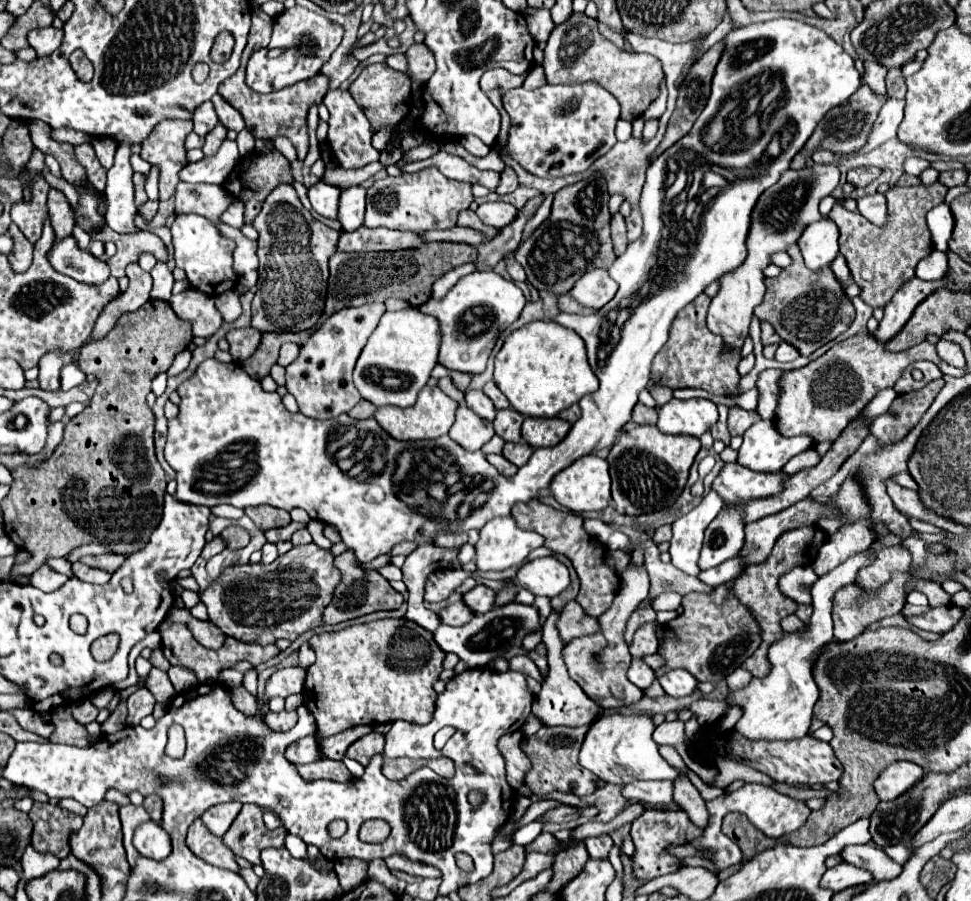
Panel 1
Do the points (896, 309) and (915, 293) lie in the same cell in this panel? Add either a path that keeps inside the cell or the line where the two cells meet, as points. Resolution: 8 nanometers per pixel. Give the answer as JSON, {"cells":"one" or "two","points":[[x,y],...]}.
{"cells":"one","points":[[904,301]]}

